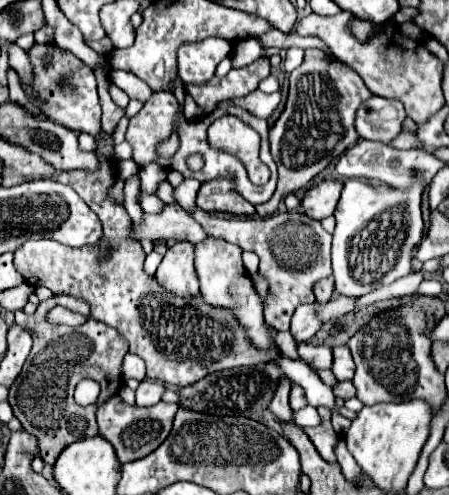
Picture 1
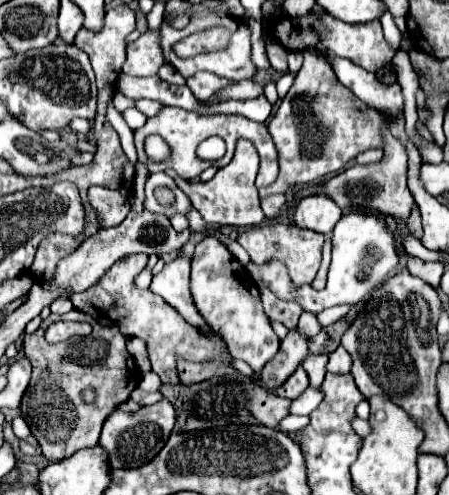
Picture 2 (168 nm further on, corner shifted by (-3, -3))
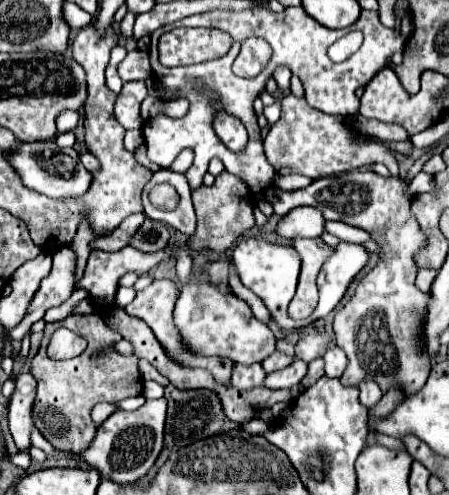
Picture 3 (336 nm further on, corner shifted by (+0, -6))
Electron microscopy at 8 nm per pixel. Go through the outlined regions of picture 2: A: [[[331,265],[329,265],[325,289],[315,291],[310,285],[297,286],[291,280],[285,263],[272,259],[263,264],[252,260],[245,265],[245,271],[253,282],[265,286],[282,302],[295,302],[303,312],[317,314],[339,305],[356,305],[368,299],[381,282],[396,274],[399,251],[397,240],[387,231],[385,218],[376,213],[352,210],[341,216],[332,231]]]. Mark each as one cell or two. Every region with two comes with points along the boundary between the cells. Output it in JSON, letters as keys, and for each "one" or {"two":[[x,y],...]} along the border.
{"A":"one"}

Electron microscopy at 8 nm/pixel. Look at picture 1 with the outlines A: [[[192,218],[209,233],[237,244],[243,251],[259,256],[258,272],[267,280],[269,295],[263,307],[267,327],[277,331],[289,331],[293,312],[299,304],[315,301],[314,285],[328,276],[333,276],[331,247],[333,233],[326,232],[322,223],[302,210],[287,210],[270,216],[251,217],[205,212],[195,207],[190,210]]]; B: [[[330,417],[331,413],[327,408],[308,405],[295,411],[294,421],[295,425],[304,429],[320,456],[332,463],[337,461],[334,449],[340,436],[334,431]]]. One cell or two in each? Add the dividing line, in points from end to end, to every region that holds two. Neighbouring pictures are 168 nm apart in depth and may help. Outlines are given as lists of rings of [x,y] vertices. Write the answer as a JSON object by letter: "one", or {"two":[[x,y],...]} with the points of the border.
{"A":"one","B":{"two":[[317,408],[321,422],[315,426],[307,426],[304,429]]}}

